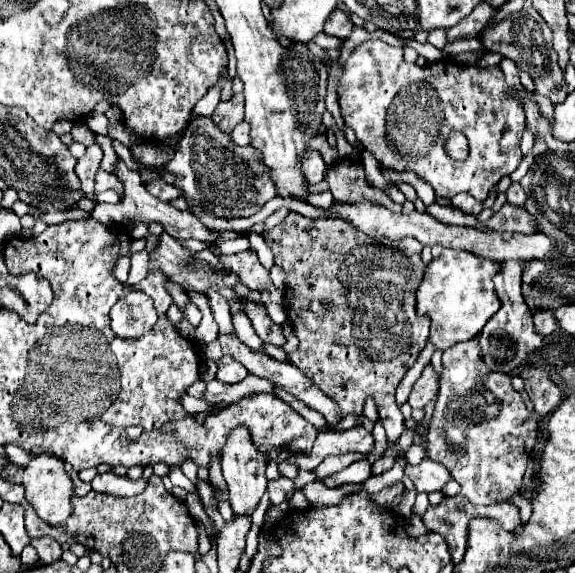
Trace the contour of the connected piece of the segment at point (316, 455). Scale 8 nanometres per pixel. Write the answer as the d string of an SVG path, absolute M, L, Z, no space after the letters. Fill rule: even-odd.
M355 425L347 431L327 431L317 435L309 457L303 457L301 453L297 455L297 465L303 471L313 471L327 455L339 455L347 451L371 453L373 447L375 447L373 433L367 431L363 425Z

